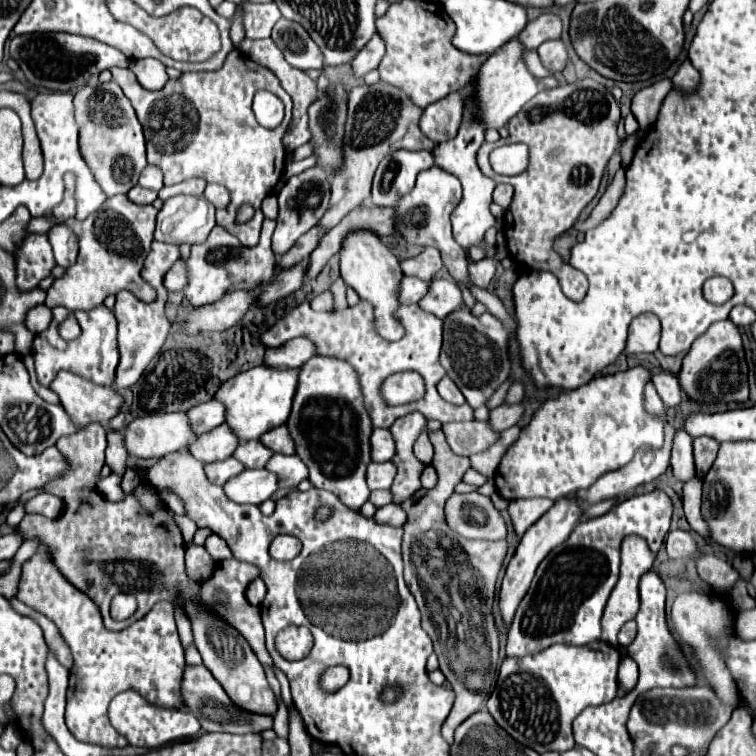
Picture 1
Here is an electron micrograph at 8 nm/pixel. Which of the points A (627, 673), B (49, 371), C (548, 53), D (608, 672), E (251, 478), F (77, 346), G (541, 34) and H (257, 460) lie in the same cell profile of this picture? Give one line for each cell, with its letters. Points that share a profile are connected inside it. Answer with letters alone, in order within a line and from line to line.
A
B F
C
D
E
G
H

